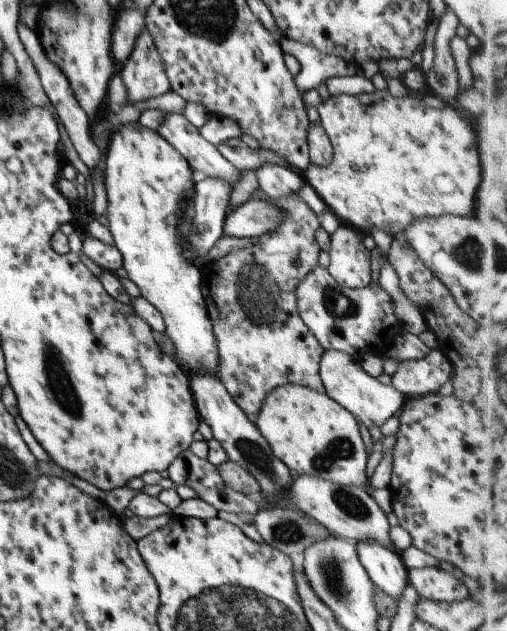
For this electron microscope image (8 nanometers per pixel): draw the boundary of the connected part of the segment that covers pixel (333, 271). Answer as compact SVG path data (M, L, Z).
M340 225L331 236L330 246L330 266L327 272L342 286L350 289L363 288L369 286L374 280L371 272L371 252L368 252L362 244L362 238L352 227Z

